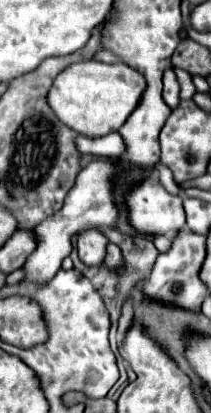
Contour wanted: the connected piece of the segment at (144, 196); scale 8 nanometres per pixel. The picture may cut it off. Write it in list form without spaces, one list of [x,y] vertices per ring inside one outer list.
[[[152,176],[132,190],[128,208],[130,222],[138,232],[172,236],[176,230],[186,226],[182,198],[168,194],[166,188]]]

